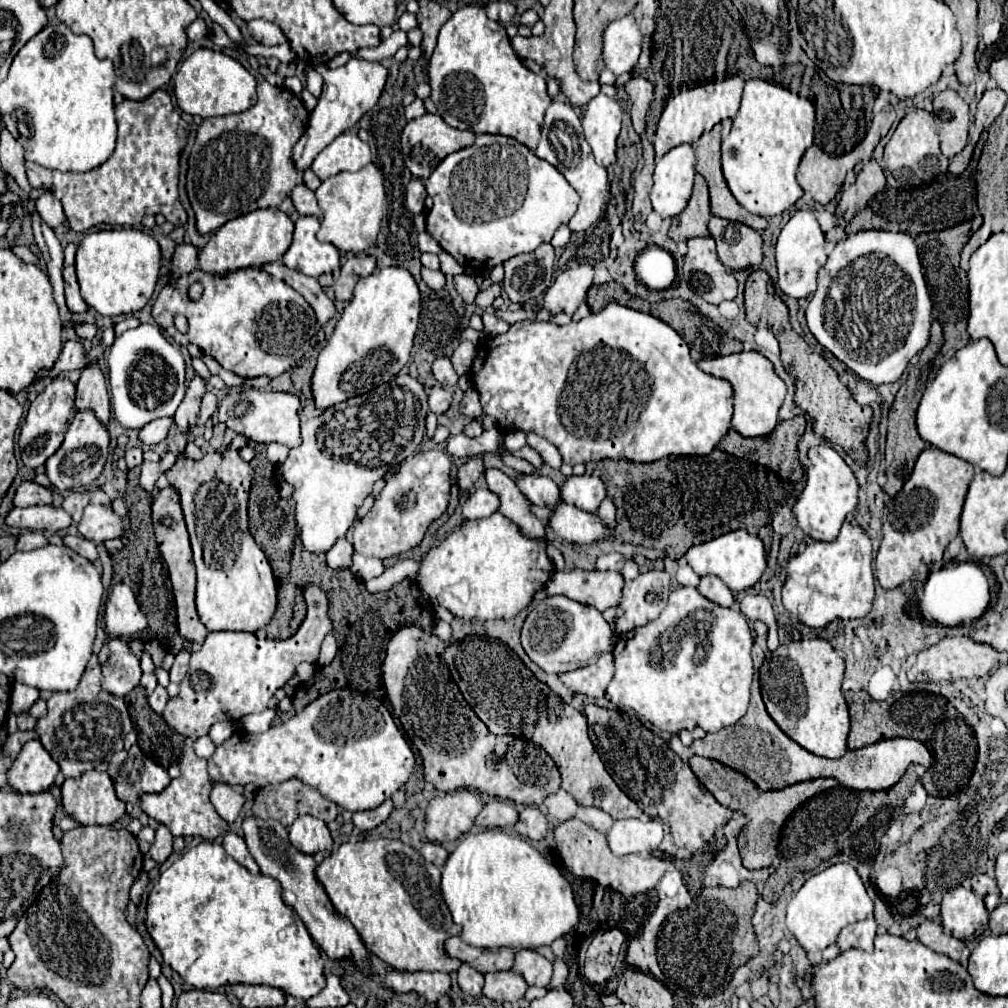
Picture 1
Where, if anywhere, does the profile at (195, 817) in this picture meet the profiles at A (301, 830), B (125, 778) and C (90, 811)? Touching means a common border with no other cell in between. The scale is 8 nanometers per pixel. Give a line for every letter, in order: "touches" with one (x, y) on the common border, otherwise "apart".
A: apart
B: touches (155, 792)
C: apart

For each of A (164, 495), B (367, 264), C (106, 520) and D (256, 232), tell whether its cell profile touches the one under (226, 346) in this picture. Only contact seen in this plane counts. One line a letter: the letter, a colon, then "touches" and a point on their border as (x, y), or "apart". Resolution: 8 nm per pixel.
A: apart
B: apart
C: apart
D: touches (227, 272)

